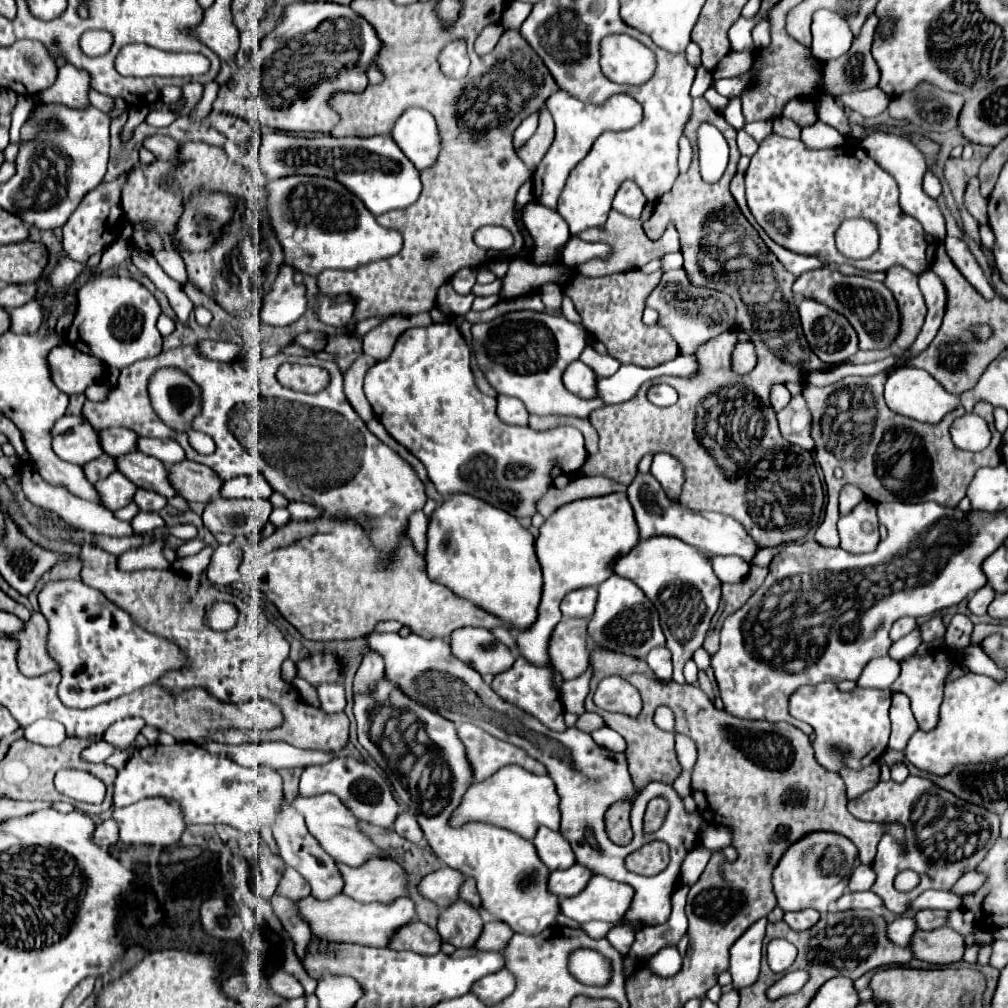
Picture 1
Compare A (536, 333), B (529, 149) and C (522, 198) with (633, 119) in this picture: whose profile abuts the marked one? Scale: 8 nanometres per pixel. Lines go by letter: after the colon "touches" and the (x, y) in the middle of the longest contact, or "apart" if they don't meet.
A: apart
B: touches (552, 140)
C: touches (532, 188)

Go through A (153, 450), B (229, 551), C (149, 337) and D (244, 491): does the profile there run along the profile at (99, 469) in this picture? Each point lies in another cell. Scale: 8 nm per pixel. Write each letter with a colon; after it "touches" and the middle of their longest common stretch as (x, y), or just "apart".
A: apart
B: apart
C: apart
D: apart

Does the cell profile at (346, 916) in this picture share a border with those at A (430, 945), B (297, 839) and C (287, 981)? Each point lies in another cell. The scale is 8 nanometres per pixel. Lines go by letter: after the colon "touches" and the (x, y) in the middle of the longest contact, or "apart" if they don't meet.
A: touches (399, 927)
B: touches (324, 899)
C: apart

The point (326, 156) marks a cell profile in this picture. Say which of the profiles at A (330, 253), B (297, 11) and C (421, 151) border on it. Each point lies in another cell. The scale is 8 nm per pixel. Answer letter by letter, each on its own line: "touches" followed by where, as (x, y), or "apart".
A: touches (337, 182)
B: touches (287, 132)
C: touches (404, 153)

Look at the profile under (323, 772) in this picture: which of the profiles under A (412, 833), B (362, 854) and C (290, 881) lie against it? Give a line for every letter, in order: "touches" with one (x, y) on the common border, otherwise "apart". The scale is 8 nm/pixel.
A: touches (396, 818)
B: touches (338, 799)
C: apart

